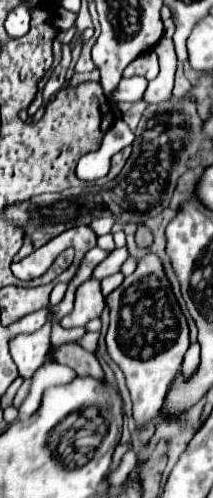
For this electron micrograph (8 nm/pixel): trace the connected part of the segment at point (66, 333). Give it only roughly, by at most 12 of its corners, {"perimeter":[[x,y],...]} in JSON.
{"perimeter":[[60,324],[52,326],[52,346],[78,342],[86,328],[64,330]]}

